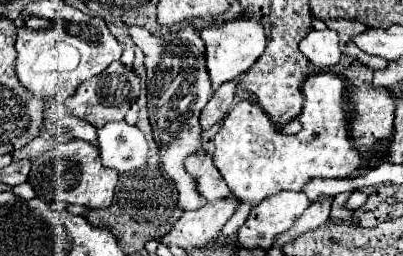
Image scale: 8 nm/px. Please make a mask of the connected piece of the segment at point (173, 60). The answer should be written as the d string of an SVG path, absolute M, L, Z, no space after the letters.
M185 25L167 35L151 35L143 27L131 27L131 39L145 53L147 67L147 107L149 121L153 127L153 139L159 147L159 159L163 171L173 179L179 191L179 207L195 209L203 207L199 191L195 187L195 179L187 175L185 159L195 151L203 151L201 141L201 125L199 115L207 101L213 97L213 89L209 83L207 67L205 67L205 51L203 41L191 25Z

